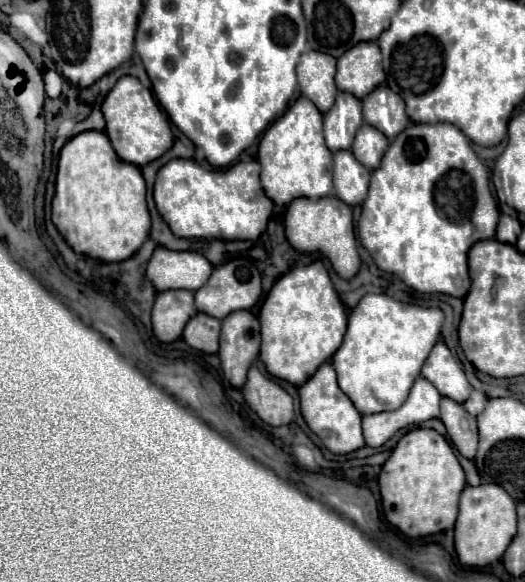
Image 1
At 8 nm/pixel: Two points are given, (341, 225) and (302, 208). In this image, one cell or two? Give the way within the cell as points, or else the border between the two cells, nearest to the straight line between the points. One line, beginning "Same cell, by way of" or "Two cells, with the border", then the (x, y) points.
Same cell, by way of (340, 228), (314, 234), (309, 211)

